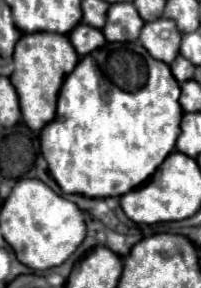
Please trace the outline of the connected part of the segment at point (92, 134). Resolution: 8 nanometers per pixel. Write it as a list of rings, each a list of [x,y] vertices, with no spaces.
[[[131,43],[131,47],[139,47],[139,63],[133,61],[133,65],[129,65],[129,71],[133,73],[129,75],[129,81],[125,79],[125,89],[105,77],[101,65],[97,65],[101,61],[97,61],[97,55],[93,53],[79,61],[61,87],[57,115],[41,133],[41,153],[49,165],[49,173],[63,193],[79,193],[85,197],[121,197],[145,183],[163,163],[163,159],[175,149],[179,123],[183,117],[179,103],[180,84],[173,79],[167,63],[155,61],[151,55],[147,57],[141,45]]]

